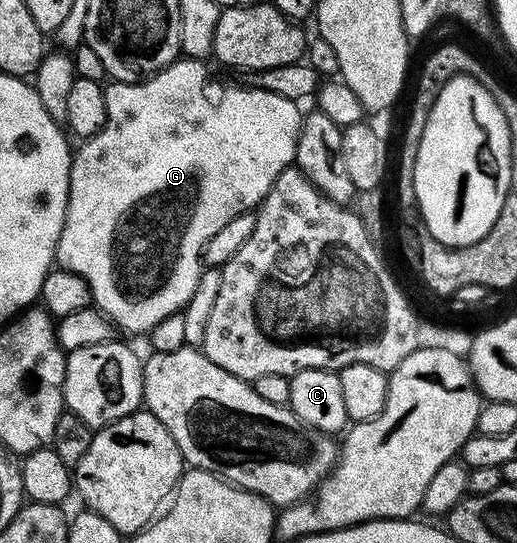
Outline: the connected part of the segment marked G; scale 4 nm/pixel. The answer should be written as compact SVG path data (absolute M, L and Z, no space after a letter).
M175 60L171 66L151 74L141 82L115 82L111 81L105 87L104 104L108 108L106 123L100 128L98 134L93 134L81 143L82 146L73 151L70 164L70 195L66 205L66 219L64 228L60 232L56 262L59 267L86 282L90 290L93 305L102 312L120 331L127 330L130 334L145 335L160 320L168 316L185 311L190 297L198 290L198 281L202 278L204 265L202 252L212 236L220 228L228 224L238 214L253 211L265 198L272 188L276 176L284 172L294 162L298 133L302 127L304 117L299 103L291 98L276 96L276 92L255 90L253 85L229 86L226 82L210 82L210 70L207 63L202 60Z

